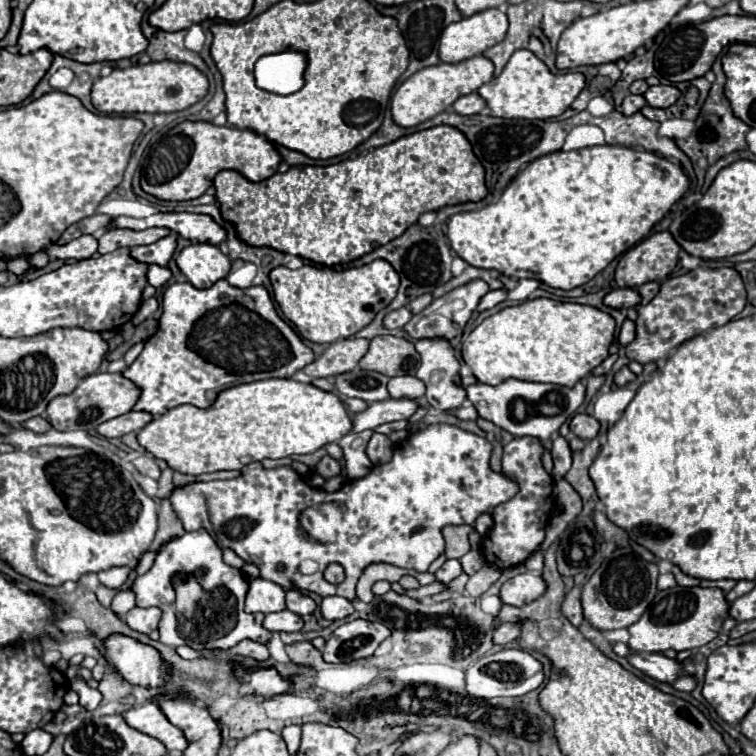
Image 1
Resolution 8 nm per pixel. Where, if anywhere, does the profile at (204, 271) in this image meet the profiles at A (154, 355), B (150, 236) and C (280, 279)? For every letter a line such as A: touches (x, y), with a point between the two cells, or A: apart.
A: touches (199, 287)
B: apart
C: apart

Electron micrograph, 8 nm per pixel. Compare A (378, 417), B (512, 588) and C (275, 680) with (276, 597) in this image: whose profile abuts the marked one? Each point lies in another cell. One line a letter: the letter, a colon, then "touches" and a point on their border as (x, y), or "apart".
A: apart
B: apart
C: apart

